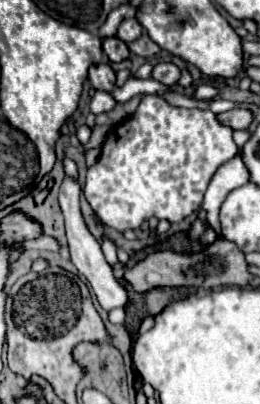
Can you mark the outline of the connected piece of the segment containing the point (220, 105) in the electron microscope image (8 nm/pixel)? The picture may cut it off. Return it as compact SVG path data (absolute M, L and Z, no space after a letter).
M214 98L214 100L210 100L210 110L214 112L214 114L220 114L220 112L226 112L226 110L232 110L236 106L236 102L230 100L224 100L224 98Z

